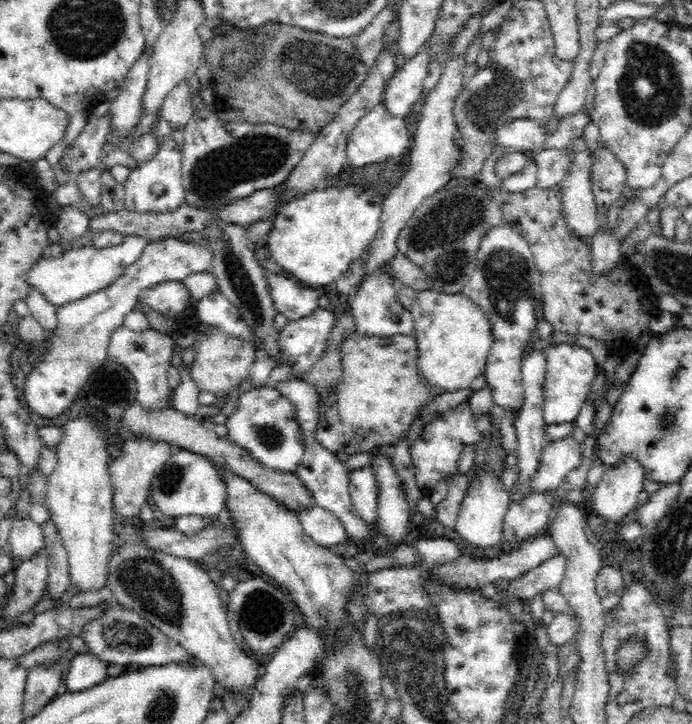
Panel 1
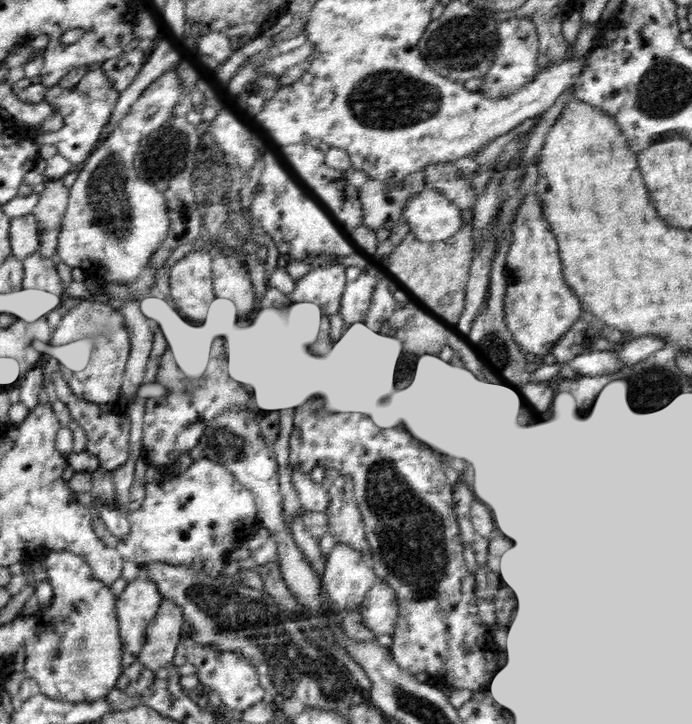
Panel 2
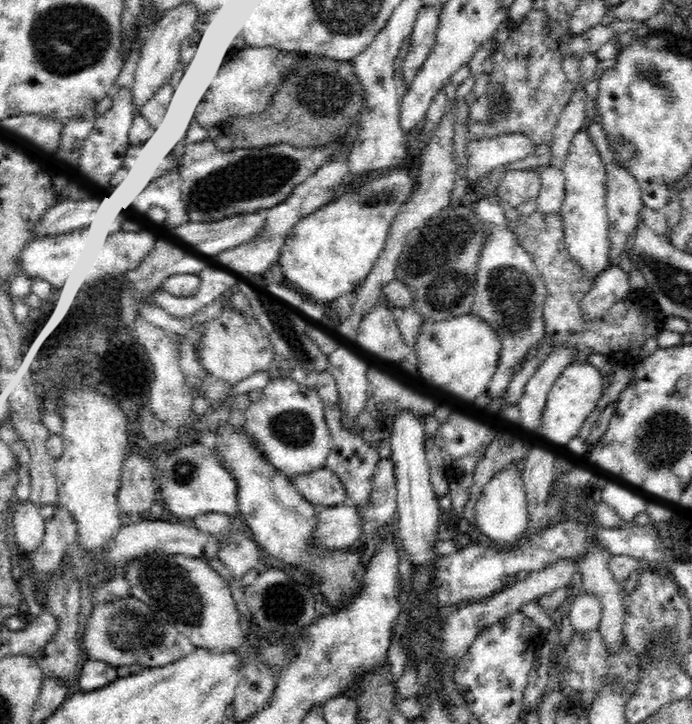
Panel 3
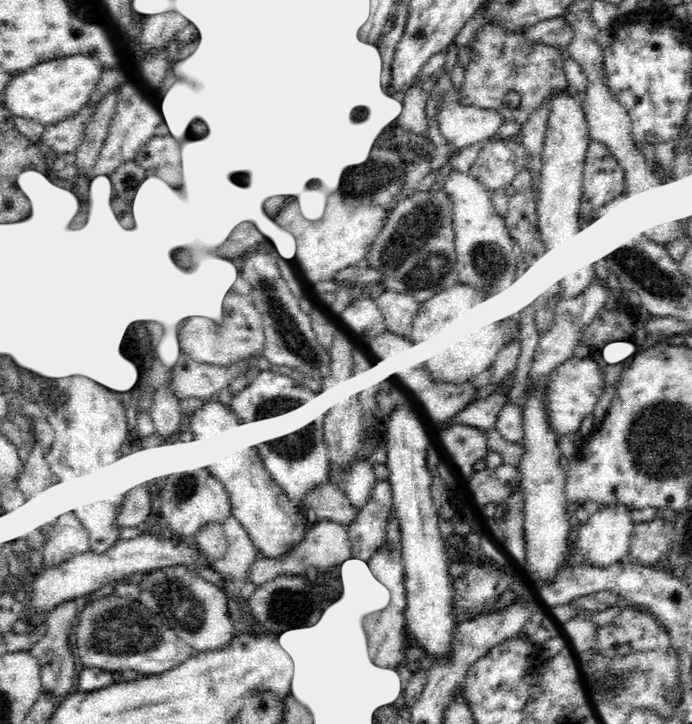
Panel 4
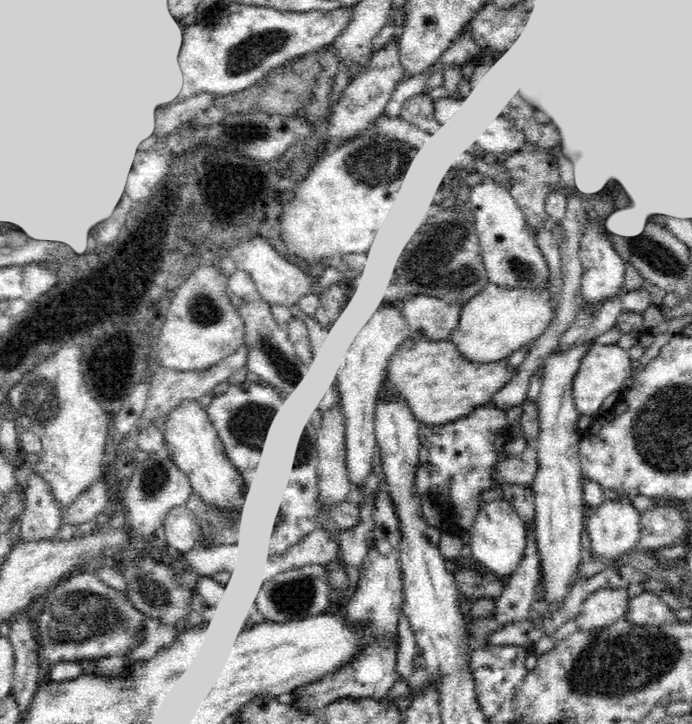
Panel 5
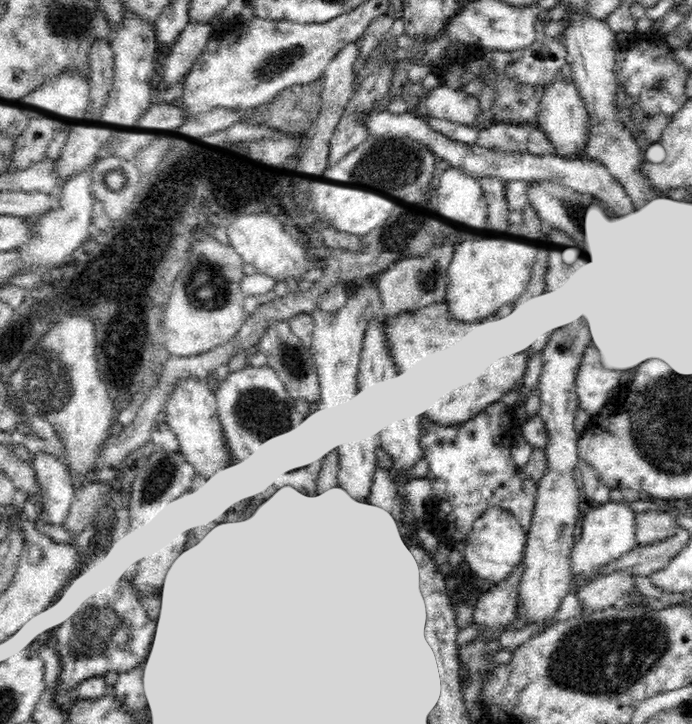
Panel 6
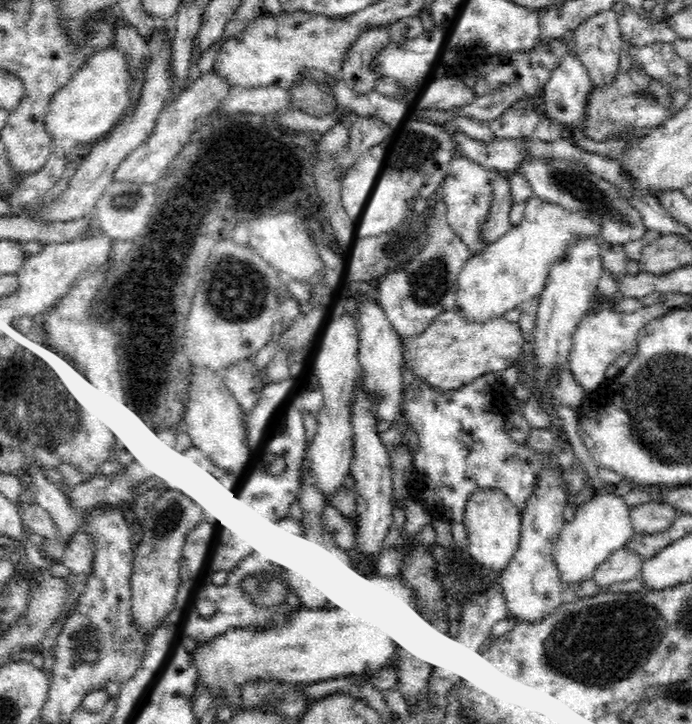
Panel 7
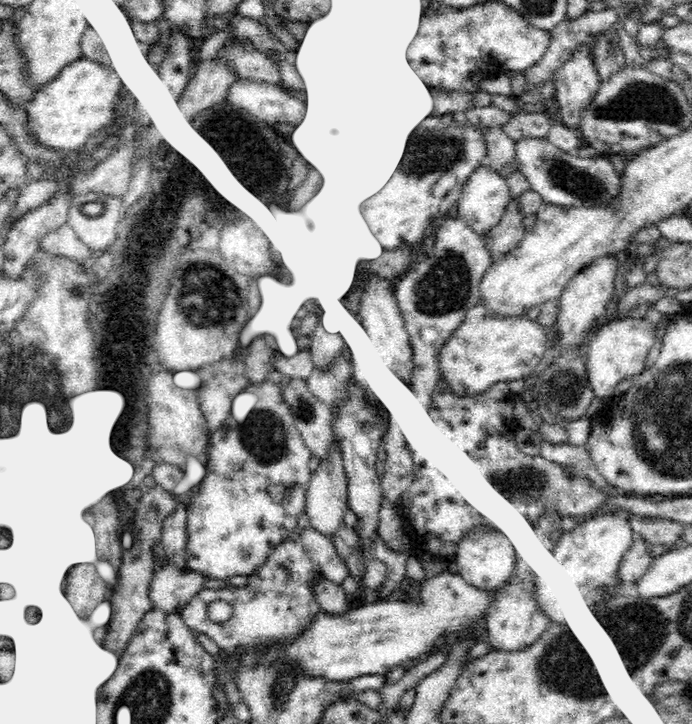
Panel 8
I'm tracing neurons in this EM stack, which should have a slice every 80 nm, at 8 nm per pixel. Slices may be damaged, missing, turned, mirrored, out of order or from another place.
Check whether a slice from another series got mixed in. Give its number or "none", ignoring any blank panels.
2

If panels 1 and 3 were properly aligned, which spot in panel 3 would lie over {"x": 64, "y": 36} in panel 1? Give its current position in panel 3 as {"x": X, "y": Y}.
{"x": 49, "y": 50}

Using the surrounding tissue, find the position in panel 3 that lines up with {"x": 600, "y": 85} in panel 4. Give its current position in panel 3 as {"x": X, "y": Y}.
{"x": 614, "y": 113}

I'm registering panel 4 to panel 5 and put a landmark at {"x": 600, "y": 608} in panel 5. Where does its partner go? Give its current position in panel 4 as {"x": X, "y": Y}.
{"x": 580, "y": 628}

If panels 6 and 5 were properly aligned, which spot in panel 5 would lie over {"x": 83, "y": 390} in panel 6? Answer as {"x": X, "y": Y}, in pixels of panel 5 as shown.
{"x": 76, "y": 403}

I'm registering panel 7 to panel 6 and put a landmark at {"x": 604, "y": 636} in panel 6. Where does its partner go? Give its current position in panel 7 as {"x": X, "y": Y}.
{"x": 599, "y": 624}

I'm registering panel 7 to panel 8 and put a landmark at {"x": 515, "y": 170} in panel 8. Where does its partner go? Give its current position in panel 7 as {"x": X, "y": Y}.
{"x": 500, "y": 163}

